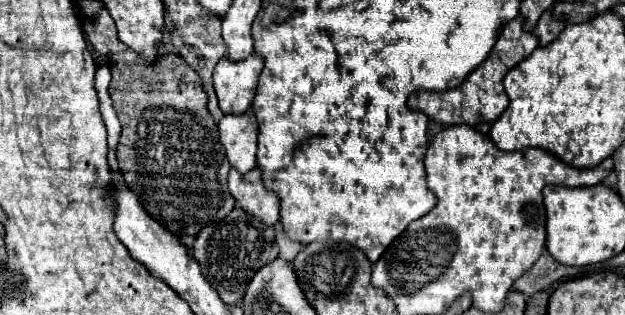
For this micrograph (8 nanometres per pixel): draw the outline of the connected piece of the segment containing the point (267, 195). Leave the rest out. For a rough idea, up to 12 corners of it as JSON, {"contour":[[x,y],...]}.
{"contour":[[258,167],[230,169],[228,187],[244,211],[268,225],[280,221],[280,199]]}

